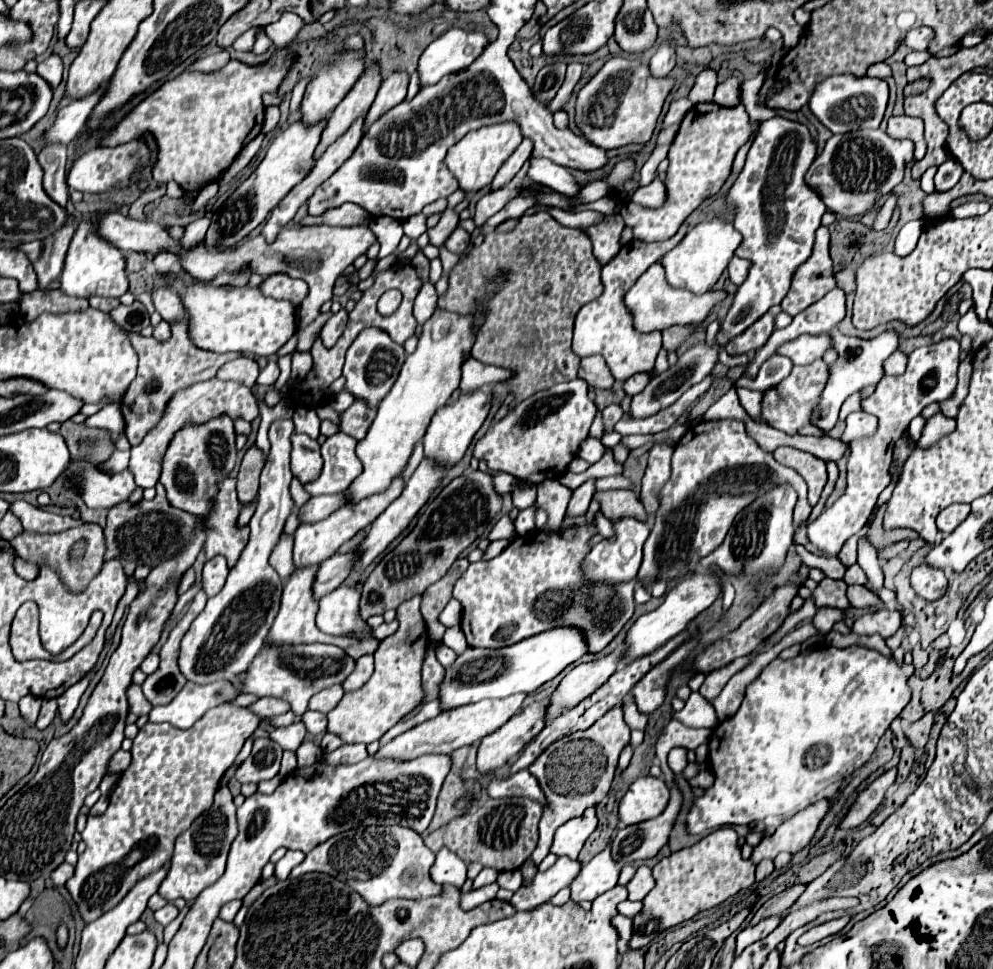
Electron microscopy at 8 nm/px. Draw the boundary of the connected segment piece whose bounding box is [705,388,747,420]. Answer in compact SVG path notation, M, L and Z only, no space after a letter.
M731 388L725 396L721 396L705 412L705 420L719 420L719 418L743 418L743 420L747 420L747 412L741 408L735 388Z

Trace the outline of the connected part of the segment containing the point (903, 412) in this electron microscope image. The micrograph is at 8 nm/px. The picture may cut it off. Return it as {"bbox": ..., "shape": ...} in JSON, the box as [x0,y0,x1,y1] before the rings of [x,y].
{"bbox":[809,338,959,556],"shape":[[[947,338],[939,344],[931,344],[927,348],[915,348],[909,354],[907,370],[901,376],[883,376],[877,384],[877,390],[861,402],[861,410],[873,414],[877,418],[877,430],[873,436],[851,440],[849,444],[849,460],[847,460],[847,488],[833,506],[825,508],[821,516],[809,522],[809,540],[823,550],[827,556],[837,556],[845,540],[857,534],[873,506],[875,496],[883,492],[889,484],[889,462],[893,454],[895,442],[905,434],[909,422],[921,414],[921,410],[933,402],[945,400],[953,394],[957,384],[957,366],[959,366],[959,342]]]}

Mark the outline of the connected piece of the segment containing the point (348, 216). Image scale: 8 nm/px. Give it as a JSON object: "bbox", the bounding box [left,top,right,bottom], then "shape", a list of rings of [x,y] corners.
{"bbox":[300,202,369,226],"shape":[[[347,202],[341,208],[333,208],[331,212],[325,212],[325,216],[307,216],[301,220],[300,224],[311,226],[321,222],[331,226],[357,226],[357,224],[369,224],[369,216],[359,206]]]}

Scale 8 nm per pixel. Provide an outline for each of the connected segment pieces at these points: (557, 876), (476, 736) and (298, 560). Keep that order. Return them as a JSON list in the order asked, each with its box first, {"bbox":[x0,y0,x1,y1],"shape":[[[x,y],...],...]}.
[{"bbox":[509,856,581,912],"shape":[[[561,856],[547,872],[537,872],[529,882],[523,882],[509,902],[517,912],[535,910],[537,906],[549,902],[561,888],[569,886],[579,870],[581,864],[577,860]]]},{"bbox":[375,694,525,760],"shape":[[[513,694],[511,698],[481,700],[477,704],[469,704],[469,706],[461,706],[461,708],[443,712],[443,714],[415,726],[413,730],[401,734],[393,742],[385,744],[383,748],[379,748],[375,758],[397,758],[397,760],[405,758],[405,760],[409,760],[409,758],[417,758],[423,754],[451,754],[453,750],[471,746],[471,744],[479,742],[481,738],[485,738],[487,734],[493,734],[495,730],[499,730],[513,714],[517,714],[521,710],[523,700],[525,700],[525,694]]]},{"bbox":[293,474,405,568],"shape":[[[399,474],[389,484],[389,490],[383,490],[381,494],[371,494],[369,498],[363,498],[357,504],[347,504],[341,510],[333,512],[329,518],[321,520],[321,522],[311,522],[311,524],[303,522],[303,524],[299,524],[299,528],[295,530],[295,550],[293,550],[295,568],[311,566],[311,564],[317,564],[317,562],[323,562],[323,560],[331,558],[337,552],[337,548],[343,546],[347,540],[351,540],[359,530],[371,526],[373,520],[389,506],[389,502],[393,502],[403,492],[403,486],[405,486],[405,480],[403,480],[403,474]]]}]

